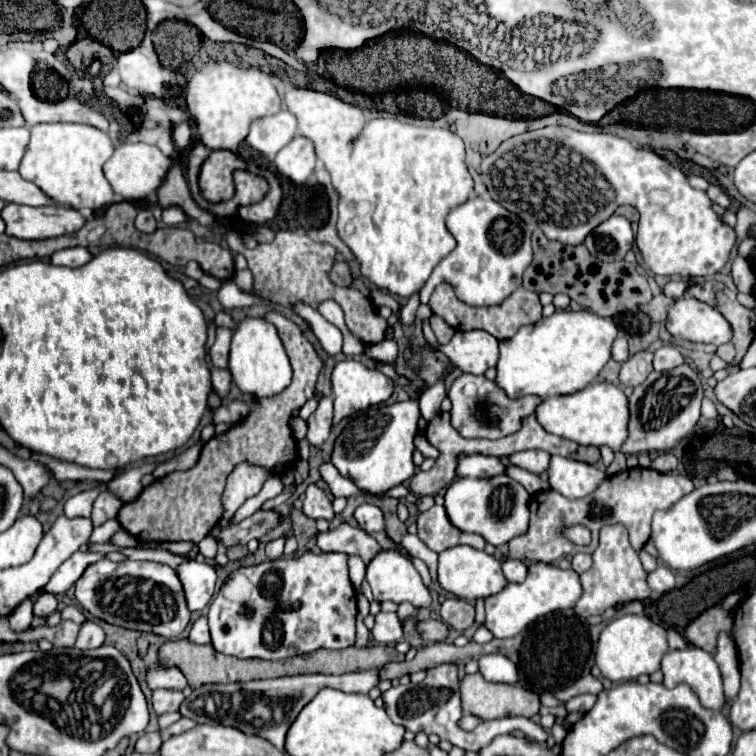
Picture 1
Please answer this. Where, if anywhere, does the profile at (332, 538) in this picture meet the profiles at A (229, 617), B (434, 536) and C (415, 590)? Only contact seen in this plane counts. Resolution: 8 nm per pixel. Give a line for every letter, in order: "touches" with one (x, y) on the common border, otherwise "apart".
A: touches (333, 551)
B: apart
C: touches (374, 557)

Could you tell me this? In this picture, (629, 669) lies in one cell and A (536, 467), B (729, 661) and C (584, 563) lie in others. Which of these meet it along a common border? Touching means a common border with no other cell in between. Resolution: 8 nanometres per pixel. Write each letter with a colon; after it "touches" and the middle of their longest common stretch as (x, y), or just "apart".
A: apart
B: apart
C: apart

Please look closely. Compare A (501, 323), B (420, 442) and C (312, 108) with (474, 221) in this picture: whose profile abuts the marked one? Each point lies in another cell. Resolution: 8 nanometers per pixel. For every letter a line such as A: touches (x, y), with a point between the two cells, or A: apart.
A: touches (464, 301)
B: apart
C: touches (453, 239)

